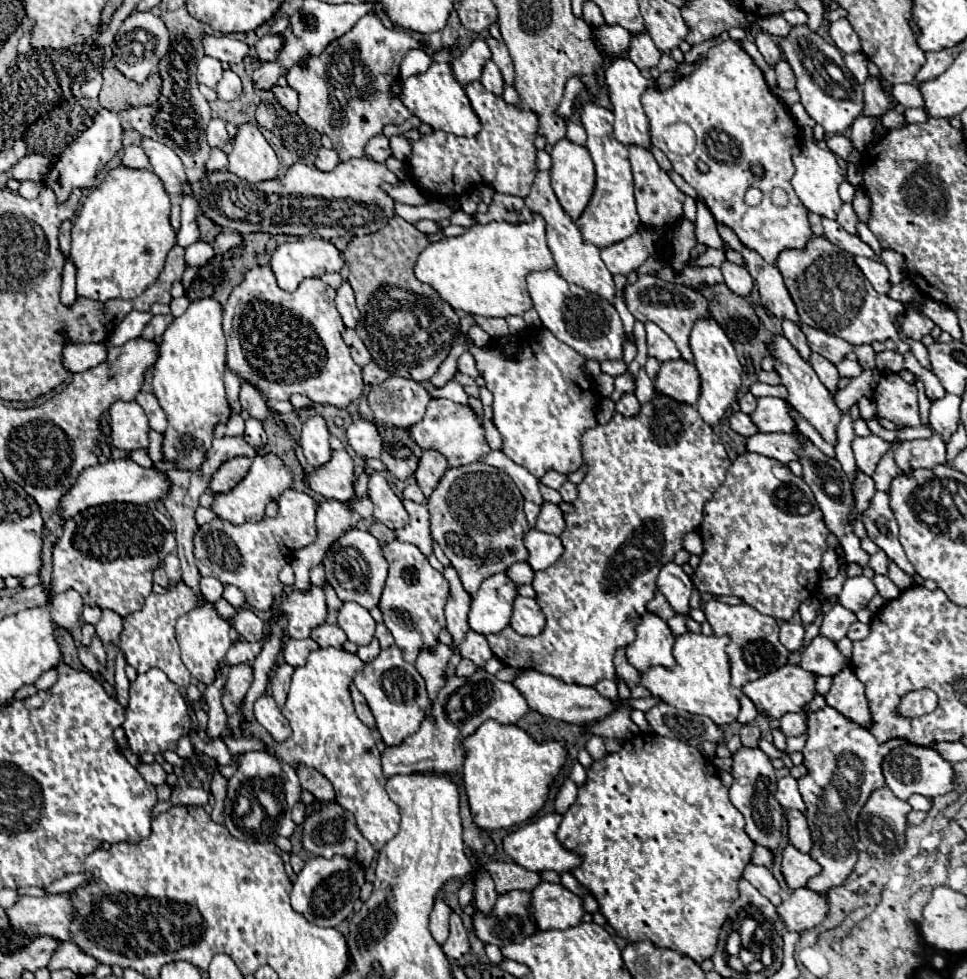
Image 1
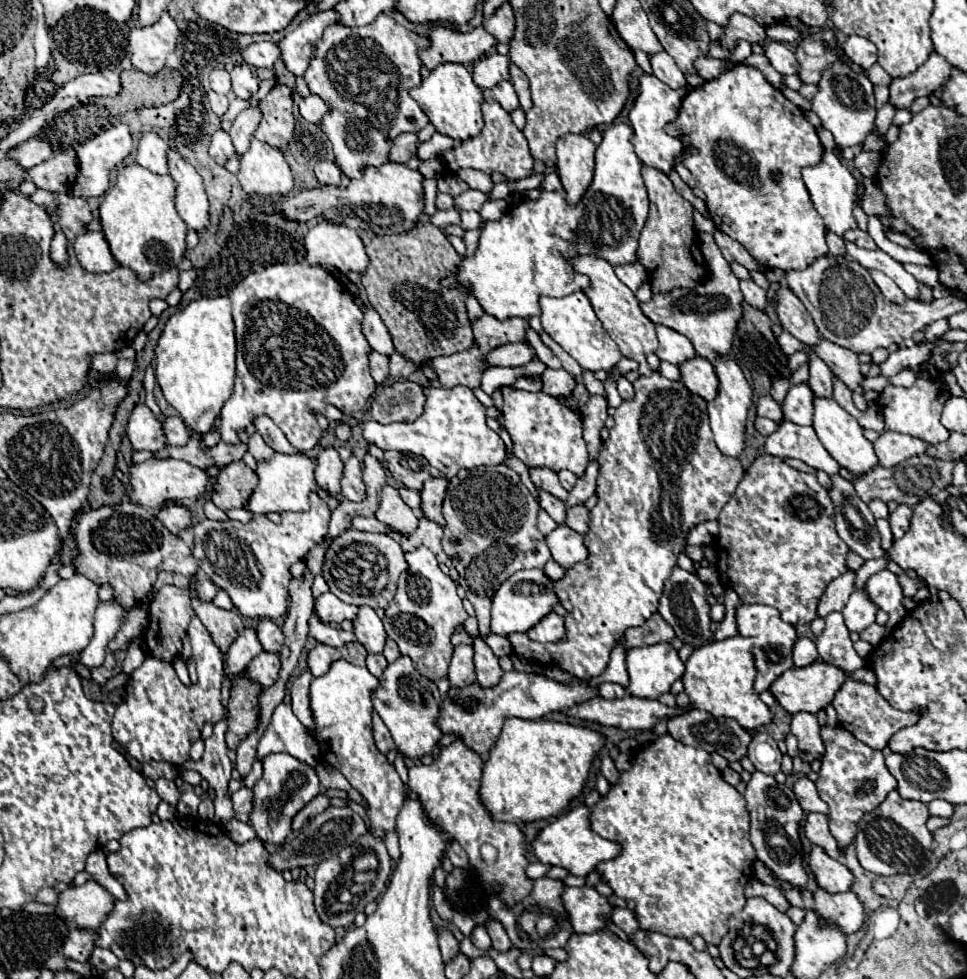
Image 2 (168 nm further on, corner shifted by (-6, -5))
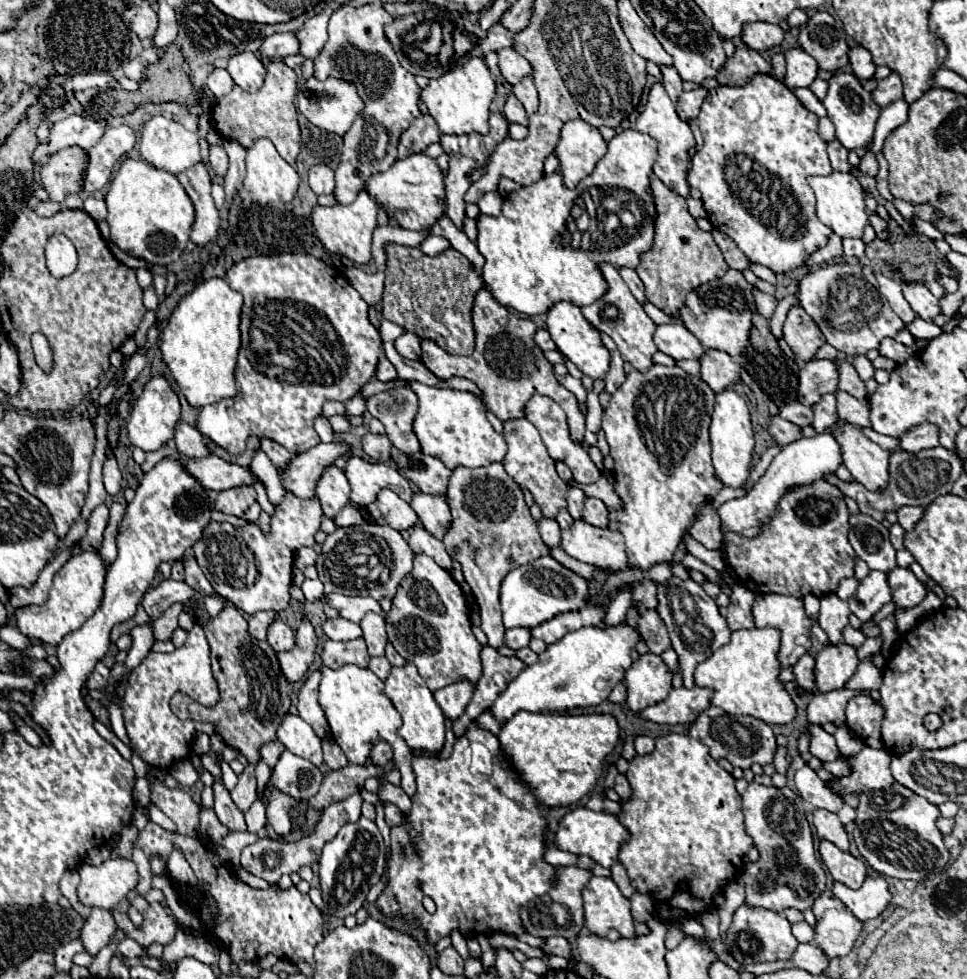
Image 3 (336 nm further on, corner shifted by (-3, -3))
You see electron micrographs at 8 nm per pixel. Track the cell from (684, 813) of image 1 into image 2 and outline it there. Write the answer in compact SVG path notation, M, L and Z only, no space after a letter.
M669 733L663 735L663 737L657 737L653 743L649 743L647 747L643 747L637 757L633 759L633 765L629 771L623 771L617 779L617 783L611 785L609 793L603 795L599 799L597 805L591 807L591 815L589 815L589 827L601 835L603 839L609 839L613 843L619 843L621 845L621 855L611 859L611 861L603 861L597 865L597 873L601 875L601 881L607 883L613 893L617 897L623 897L627 901L627 909L631 909L639 921L639 929L643 931L655 931L655 933L663 933L667 937L679 937L679 939L685 939L685 941L691 941L695 935L701 935L705 939L707 945L719 945L723 935L727 933L727 925L729 925L729 919L739 913L745 905L745 885L751 881L751 865L755 861L755 849L749 841L749 823L751 823L751 817L747 813L747 807L745 807L745 801L743 801L743 795L735 791L735 787L731 787L729 783L723 781L721 773L717 767L713 767L711 763L711 757L707 751L703 749L695 749L695 747L689 747L689 745L683 745L681 741L675 741Z

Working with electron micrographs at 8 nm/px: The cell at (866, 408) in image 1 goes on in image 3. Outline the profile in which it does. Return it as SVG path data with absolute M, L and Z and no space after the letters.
M840 361L840 383L838 383L838 391L846 391L846 393L854 395L856 399L866 399L866 395L868 395L866 387L864 387L864 381L858 377L856 369L848 361Z

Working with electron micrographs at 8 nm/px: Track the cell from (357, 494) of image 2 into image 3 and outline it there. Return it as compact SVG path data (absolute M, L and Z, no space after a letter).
M348 457L346 477L352 487L350 499L358 505L368 505L376 501L380 489L388 487L406 503L412 501L410 481L398 473L398 469L388 467L384 463L370 463L360 457Z

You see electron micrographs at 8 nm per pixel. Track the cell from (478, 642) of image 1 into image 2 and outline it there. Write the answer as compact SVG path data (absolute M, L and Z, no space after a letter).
M485 635L483 641L491 647L491 651L493 651L495 657L501 657L501 655L509 655L509 653L511 653L511 645L507 645L507 637L499 637L499 635Z

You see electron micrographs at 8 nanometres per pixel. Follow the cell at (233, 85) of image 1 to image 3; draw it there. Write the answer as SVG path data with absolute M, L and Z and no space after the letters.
M242 51L242 53L232 55L226 69L232 75L234 83L240 85L248 93L258 91L264 85L266 67L262 65L260 57L252 51Z

